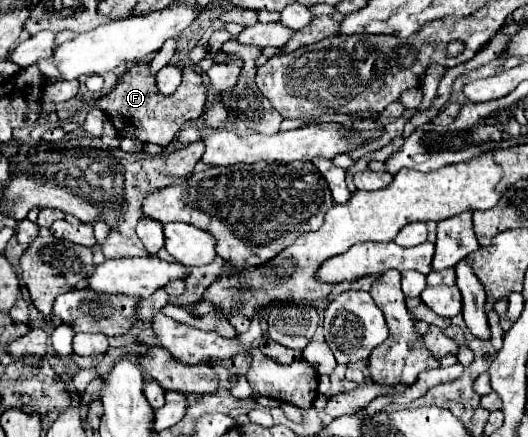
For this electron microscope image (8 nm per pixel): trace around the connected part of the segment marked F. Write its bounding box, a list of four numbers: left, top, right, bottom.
[89,64,207,146]

